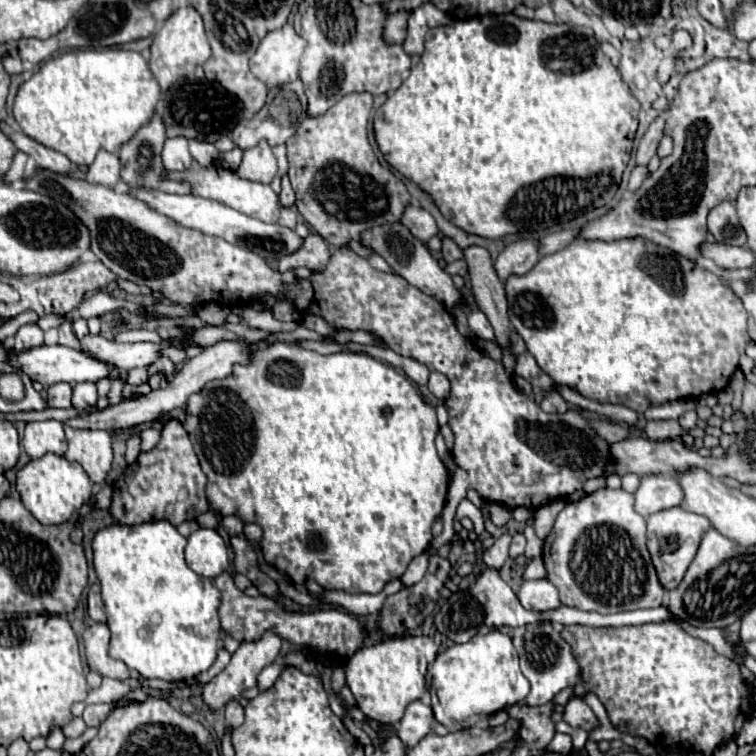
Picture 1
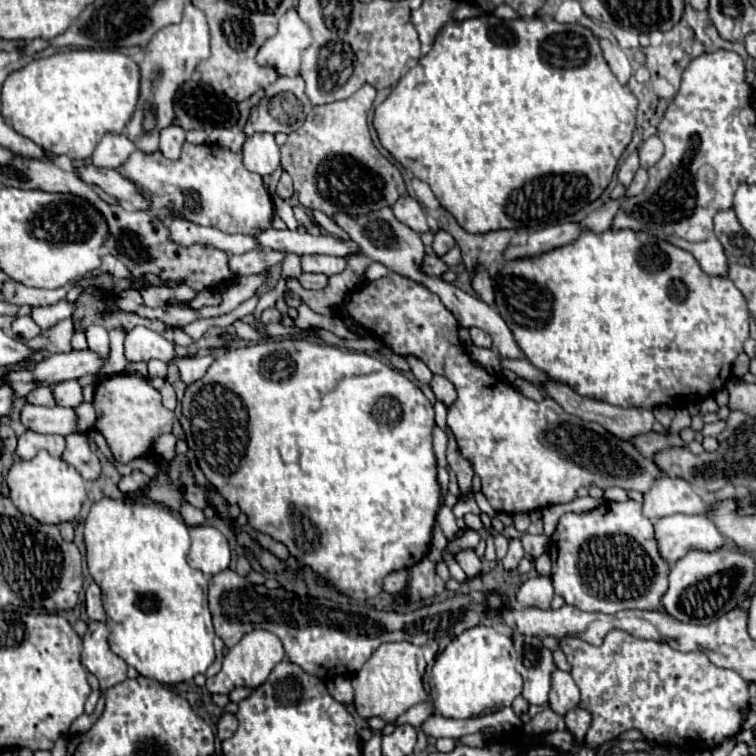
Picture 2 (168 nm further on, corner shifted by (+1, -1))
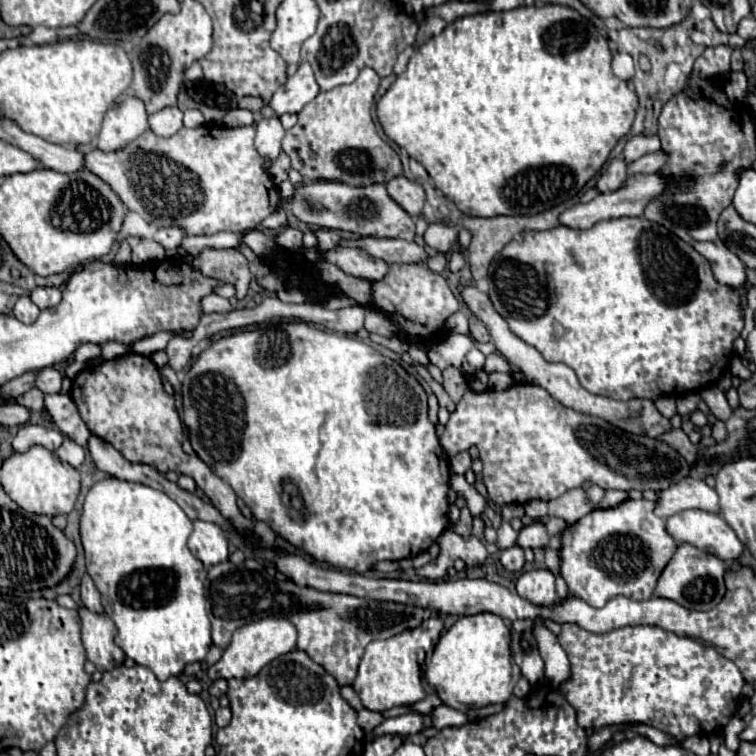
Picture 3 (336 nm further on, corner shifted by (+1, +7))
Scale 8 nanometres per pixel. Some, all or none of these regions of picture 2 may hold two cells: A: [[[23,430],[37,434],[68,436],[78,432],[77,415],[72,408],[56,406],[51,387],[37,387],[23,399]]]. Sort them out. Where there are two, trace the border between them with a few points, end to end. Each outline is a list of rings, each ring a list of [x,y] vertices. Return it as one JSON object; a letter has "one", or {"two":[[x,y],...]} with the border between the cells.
{"A":{"two":[[23,402],[45,406],[55,405]]}}

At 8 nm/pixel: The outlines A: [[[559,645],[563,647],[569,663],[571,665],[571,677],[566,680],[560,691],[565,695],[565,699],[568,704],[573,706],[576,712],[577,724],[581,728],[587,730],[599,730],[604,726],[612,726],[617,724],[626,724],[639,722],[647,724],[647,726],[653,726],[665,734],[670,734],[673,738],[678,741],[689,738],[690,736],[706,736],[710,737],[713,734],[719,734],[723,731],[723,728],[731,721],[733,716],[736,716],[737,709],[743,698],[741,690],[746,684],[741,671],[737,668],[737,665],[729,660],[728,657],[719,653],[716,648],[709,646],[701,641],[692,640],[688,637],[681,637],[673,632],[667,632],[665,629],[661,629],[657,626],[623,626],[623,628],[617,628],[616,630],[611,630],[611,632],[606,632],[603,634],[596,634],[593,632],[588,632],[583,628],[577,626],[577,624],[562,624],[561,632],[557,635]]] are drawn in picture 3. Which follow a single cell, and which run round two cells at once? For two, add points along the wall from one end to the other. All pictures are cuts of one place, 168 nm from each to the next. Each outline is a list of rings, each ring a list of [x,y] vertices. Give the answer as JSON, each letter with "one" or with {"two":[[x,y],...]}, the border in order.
{"A":"one"}

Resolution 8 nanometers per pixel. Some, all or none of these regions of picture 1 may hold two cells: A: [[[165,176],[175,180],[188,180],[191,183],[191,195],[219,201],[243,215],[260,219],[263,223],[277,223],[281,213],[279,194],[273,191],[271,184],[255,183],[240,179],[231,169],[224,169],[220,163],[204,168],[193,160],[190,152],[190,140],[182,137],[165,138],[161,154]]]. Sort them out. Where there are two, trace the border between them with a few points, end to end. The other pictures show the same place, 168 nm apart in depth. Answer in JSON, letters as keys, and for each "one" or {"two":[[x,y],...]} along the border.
{"A":{"two":[[193,160],[190,166],[183,172],[165,171]]}}

